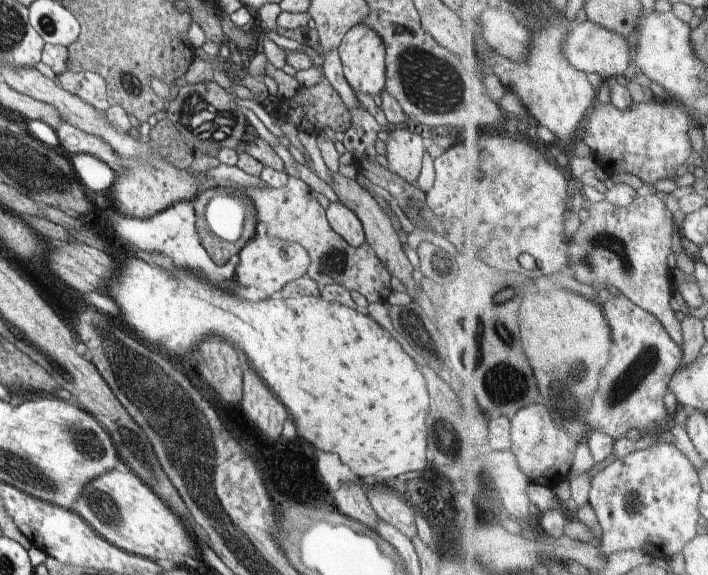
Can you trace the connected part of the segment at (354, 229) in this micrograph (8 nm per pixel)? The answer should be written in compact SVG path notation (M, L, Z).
M330 202L325 213L332 230L340 234L350 246L358 248L365 243L365 232L360 218L344 204Z

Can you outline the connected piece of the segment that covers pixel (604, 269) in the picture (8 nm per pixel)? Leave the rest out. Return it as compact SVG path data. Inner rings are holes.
M658 192L641 196L627 207L616 206L607 198L593 203L590 218L571 241L570 258L574 264L571 273L578 281L598 291L615 285L634 302L661 318L666 330L686 350L684 324L678 320L678 311L672 306L675 284L670 276L670 256L676 250L676 228L674 212L668 208L664 195Z

